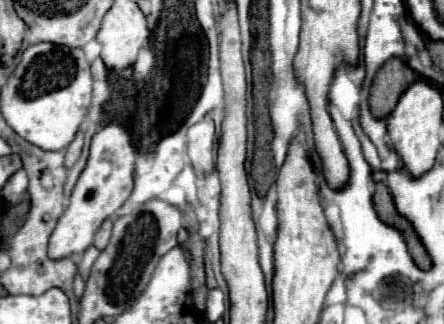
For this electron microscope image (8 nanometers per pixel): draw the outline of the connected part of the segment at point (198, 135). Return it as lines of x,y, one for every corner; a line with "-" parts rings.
207,115
203,121
193,125
187,133
189,139
189,157
197,173
211,173
215,169
213,143
215,143
215,125

